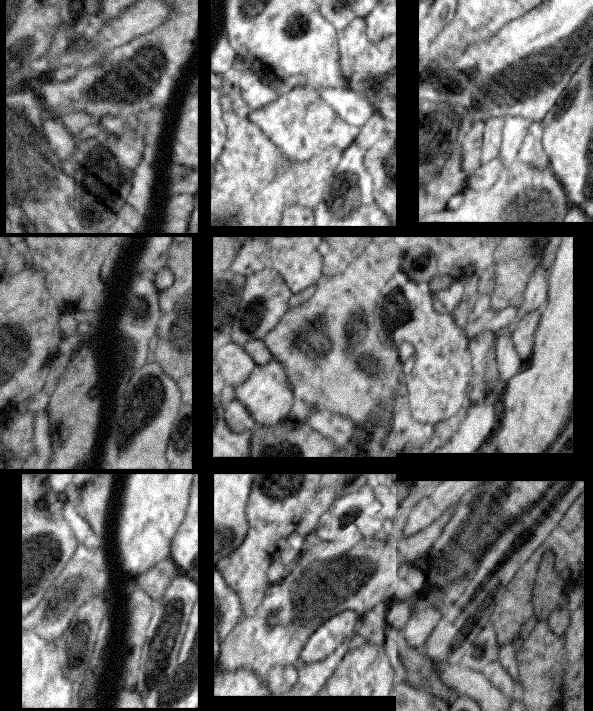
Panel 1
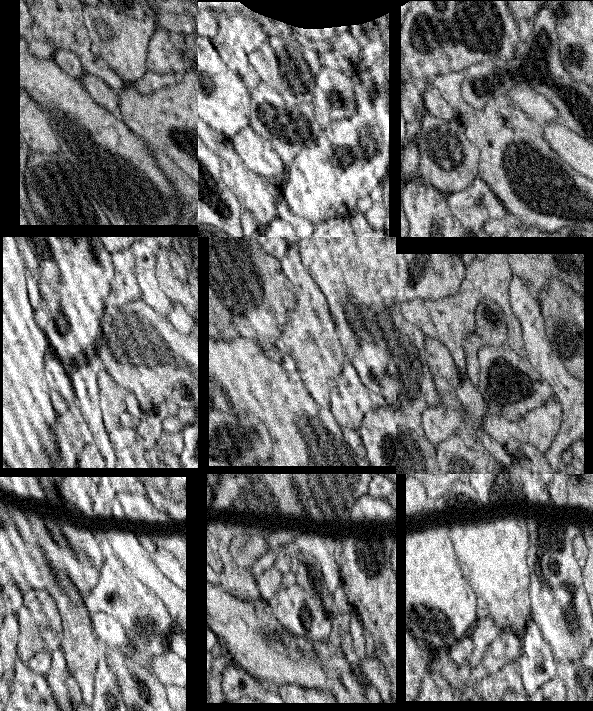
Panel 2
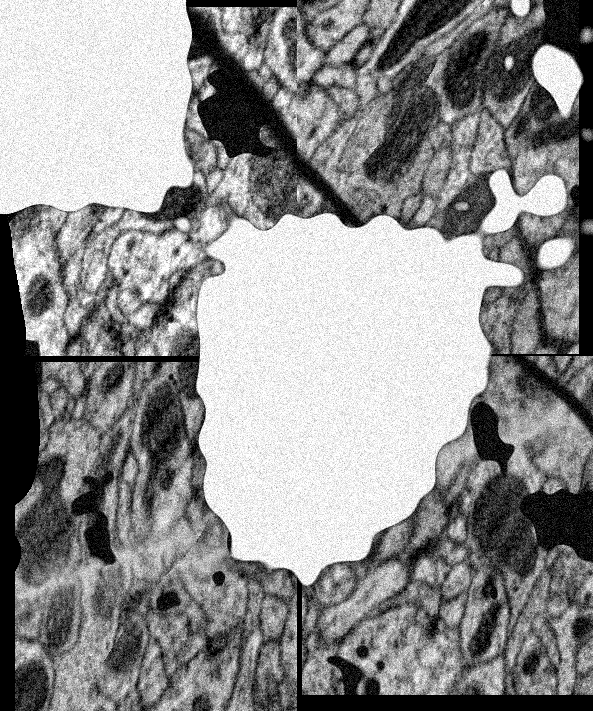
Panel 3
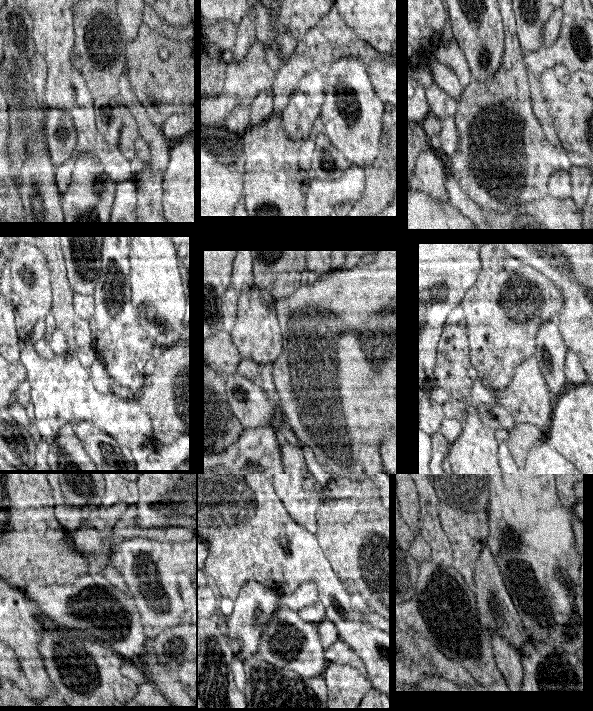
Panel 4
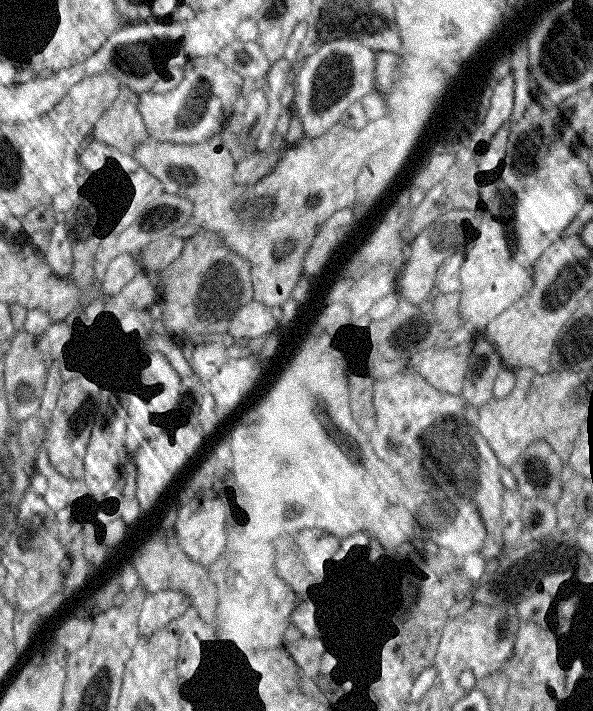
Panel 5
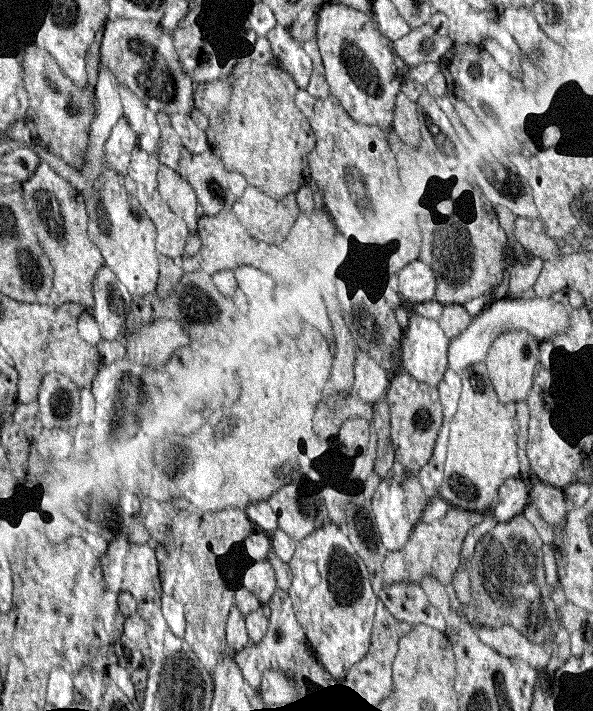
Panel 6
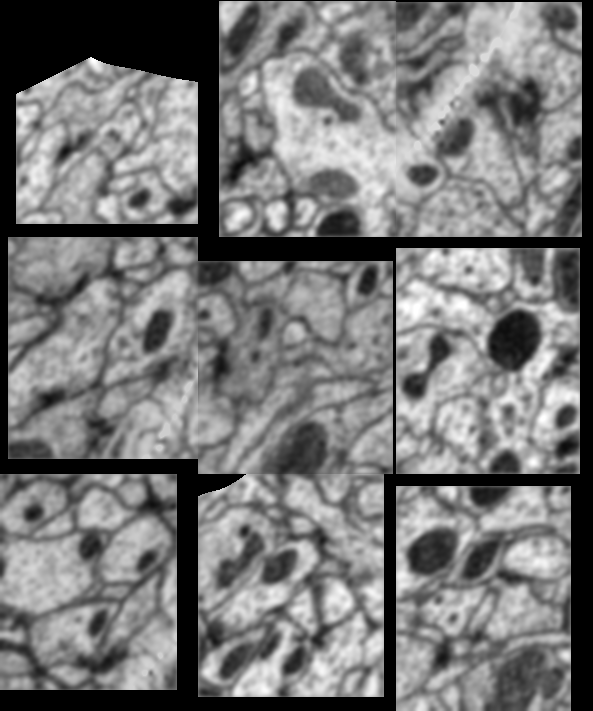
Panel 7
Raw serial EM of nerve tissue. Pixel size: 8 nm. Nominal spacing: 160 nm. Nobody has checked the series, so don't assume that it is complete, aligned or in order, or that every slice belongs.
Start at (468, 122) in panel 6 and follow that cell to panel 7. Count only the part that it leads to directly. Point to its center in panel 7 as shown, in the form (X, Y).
(571, 23)

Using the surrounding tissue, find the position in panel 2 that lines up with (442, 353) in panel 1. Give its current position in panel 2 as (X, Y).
(152, 496)

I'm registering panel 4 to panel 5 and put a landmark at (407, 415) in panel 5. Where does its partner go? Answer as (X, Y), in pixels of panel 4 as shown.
(491, 320)

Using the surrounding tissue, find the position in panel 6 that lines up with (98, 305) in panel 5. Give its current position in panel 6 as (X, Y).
(568, 286)

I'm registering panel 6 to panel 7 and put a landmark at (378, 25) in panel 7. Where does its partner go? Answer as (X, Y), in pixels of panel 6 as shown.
(130, 391)

